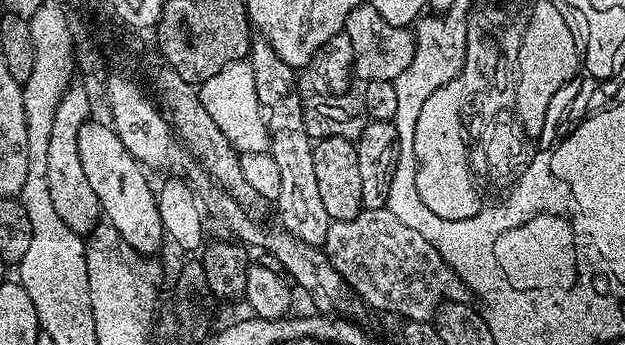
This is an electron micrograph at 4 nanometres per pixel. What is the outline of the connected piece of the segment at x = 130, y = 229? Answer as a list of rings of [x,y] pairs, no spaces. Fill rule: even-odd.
[[[90,118],[78,130],[78,158],[82,161],[83,171],[90,181],[91,189],[97,195],[100,211],[112,224],[121,240],[141,256],[155,257],[156,251],[166,244],[161,215],[158,212],[157,193],[154,185],[148,181],[149,173],[143,164],[122,146],[122,138],[112,128],[111,123],[104,124],[96,118]]]

